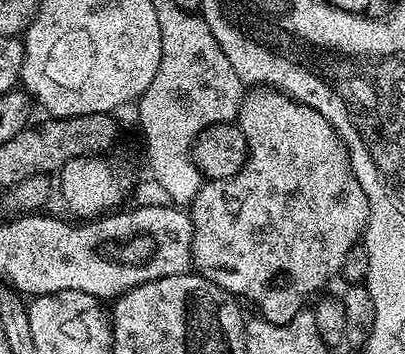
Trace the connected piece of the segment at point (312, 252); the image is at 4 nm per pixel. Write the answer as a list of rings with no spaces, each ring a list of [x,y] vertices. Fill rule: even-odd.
[[[256,88],[250,92],[245,93],[243,95],[243,102],[240,106],[240,113],[238,117],[238,125],[240,127],[240,131],[246,136],[246,140],[248,141],[248,162],[242,168],[242,172],[238,172],[238,176],[234,176],[230,180],[222,180],[221,182],[210,182],[205,181],[203,186],[197,192],[196,199],[194,199],[190,205],[190,217],[192,220],[192,259],[194,261],[195,269],[198,271],[200,277],[209,278],[213,284],[216,286],[220,286],[225,290],[228,294],[235,294],[237,296],[243,296],[245,294],[246,297],[249,298],[252,302],[257,302],[258,305],[264,306],[268,302],[268,298],[264,293],[267,292],[268,289],[272,286],[272,281],[275,280],[279,274],[285,274],[288,277],[288,282],[292,285],[292,290],[296,294],[312,294],[315,295],[317,292],[315,290],[320,290],[324,285],[327,284],[328,281],[333,277],[334,279],[339,275],[340,269],[342,268],[342,260],[346,260],[346,252],[350,252],[350,248],[354,248],[364,236],[364,229],[368,227],[368,197],[366,196],[366,192],[362,192],[362,184],[358,184],[358,180],[356,179],[356,173],[352,171],[352,161],[348,159],[348,149],[344,147],[344,143],[340,140],[340,135],[336,133],[336,130],[330,125],[330,123],[325,120],[322,115],[318,112],[314,112],[314,108],[310,108],[309,106],[303,106],[300,102],[294,102],[291,98],[286,94],[282,94],[277,90],[273,90],[271,88]]]

